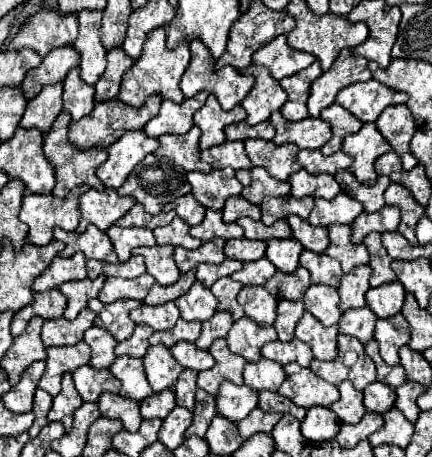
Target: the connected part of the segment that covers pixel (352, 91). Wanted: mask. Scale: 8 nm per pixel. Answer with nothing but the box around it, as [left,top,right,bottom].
[335,79,409,121]

